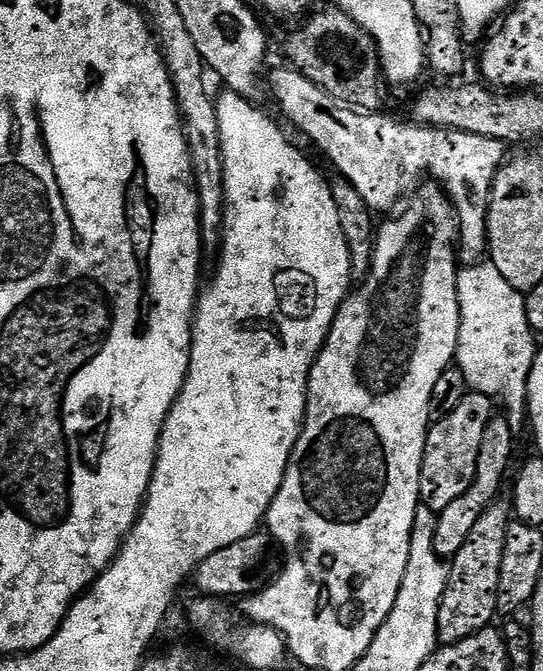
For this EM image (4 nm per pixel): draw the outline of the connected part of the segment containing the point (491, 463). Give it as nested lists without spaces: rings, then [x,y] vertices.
[[[499,422],[488,424],[482,440],[482,450],[478,452],[476,477],[470,490],[466,490],[462,498],[454,498],[454,502],[450,502],[450,506],[446,506],[438,514],[437,520],[440,521],[434,525],[434,531],[436,533],[436,553],[439,556],[455,557],[456,551],[463,546],[466,538],[470,538],[474,530],[474,522],[478,522],[478,518],[482,518],[482,514],[491,504],[496,503],[501,495],[500,487],[503,486],[504,479],[508,476],[508,467],[512,464],[512,451],[516,448],[516,436],[512,433],[511,428],[513,425],[508,424],[499,424]]]

